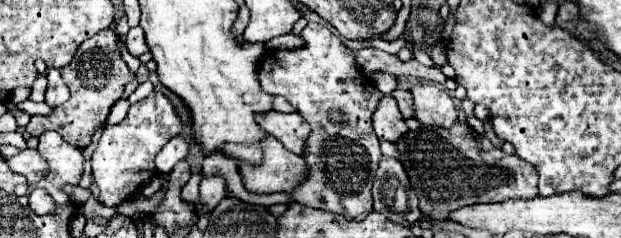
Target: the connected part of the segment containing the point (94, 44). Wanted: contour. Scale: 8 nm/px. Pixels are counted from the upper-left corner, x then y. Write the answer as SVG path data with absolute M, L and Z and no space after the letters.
M107 28L91 36L77 48L73 60L65 68L61 68L61 78L71 90L71 98L67 100L67 104L61 104L49 116L31 116L29 124L25 126L25 132L31 136L39 136L47 130L55 130L63 136L67 144L83 148L89 146L93 134L105 126L111 106L121 98L123 88L131 80L135 80L135 74L129 70L129 66L123 62L119 54L117 34L111 28Z

